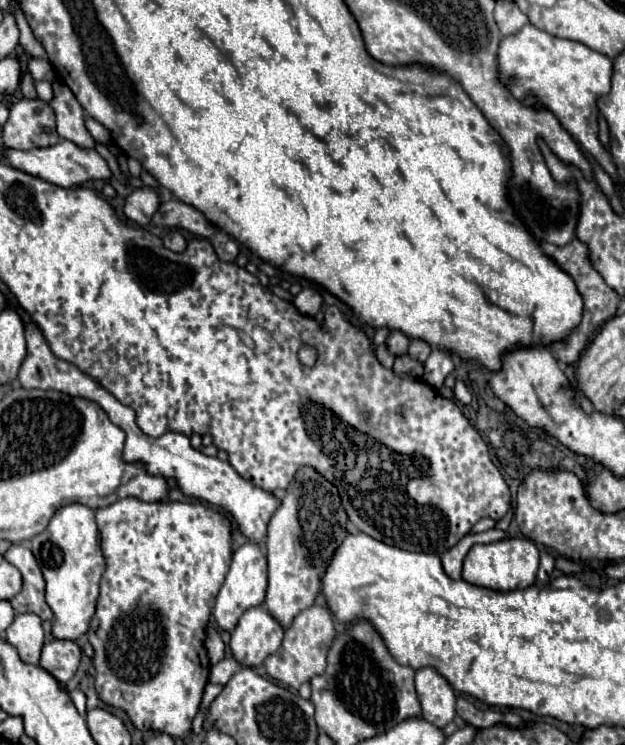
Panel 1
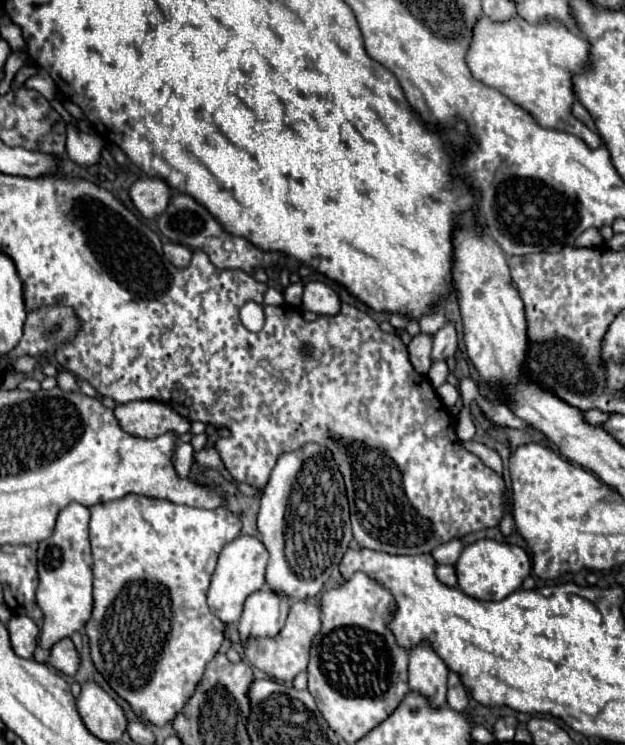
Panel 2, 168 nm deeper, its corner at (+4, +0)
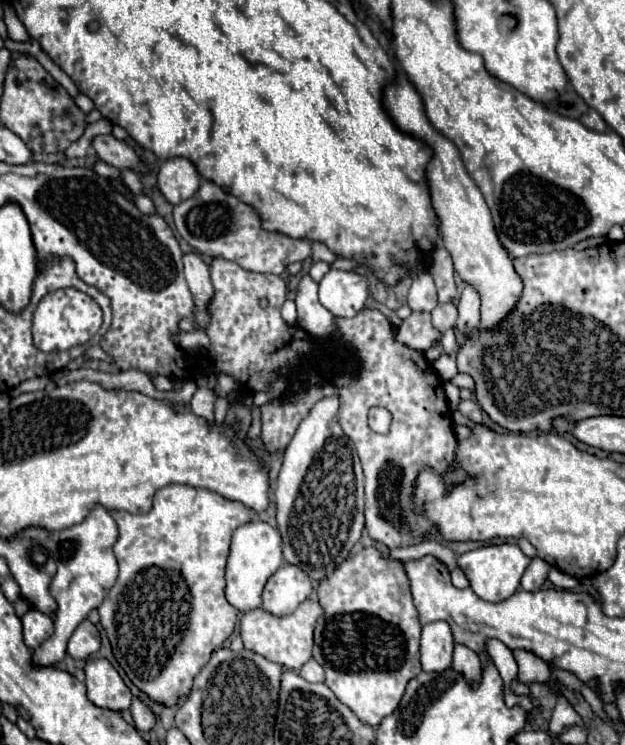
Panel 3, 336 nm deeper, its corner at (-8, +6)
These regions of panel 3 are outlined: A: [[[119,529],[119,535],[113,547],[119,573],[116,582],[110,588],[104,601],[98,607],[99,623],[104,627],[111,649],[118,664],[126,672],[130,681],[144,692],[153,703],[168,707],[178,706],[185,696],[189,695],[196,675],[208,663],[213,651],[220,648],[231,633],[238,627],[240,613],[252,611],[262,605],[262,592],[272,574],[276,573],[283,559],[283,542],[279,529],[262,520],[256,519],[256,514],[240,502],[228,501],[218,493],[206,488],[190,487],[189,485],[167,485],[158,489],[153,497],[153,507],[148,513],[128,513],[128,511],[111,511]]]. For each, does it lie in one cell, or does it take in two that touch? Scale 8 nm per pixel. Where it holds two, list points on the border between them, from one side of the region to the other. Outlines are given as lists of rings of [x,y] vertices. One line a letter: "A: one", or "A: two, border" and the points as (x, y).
A: two, border (255, 519), (243, 522), (231, 534), (224, 570), (224, 596), (239, 613)

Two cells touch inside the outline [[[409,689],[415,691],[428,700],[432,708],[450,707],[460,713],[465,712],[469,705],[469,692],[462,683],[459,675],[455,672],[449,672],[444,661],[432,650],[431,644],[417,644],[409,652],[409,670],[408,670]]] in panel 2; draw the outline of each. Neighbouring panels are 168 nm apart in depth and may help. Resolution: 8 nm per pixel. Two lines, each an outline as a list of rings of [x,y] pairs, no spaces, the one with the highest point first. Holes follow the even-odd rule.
[[[417,644],[409,652],[408,686],[428,700],[432,708],[442,708],[447,706],[447,680],[449,670],[440,656],[432,650],[431,644]]]
[[[449,672],[447,680],[447,707],[459,711],[465,712],[469,705],[469,692],[466,690],[466,686],[462,683],[459,675],[455,672]]]

